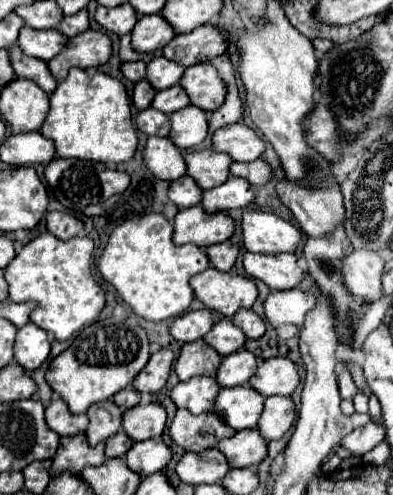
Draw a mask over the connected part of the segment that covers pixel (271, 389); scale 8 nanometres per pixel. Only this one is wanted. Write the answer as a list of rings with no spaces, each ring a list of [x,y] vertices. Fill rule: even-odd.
[[[270,357],[258,365],[258,371],[248,383],[264,397],[292,395],[300,383],[300,375],[288,357]]]

